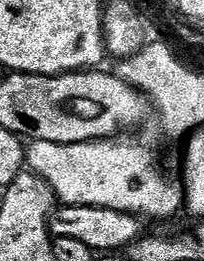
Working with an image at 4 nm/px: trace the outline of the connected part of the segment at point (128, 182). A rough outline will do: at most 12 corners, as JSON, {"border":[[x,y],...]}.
{"border":[[31,141],[68,206],[170,218],[184,191],[138,142]]}

